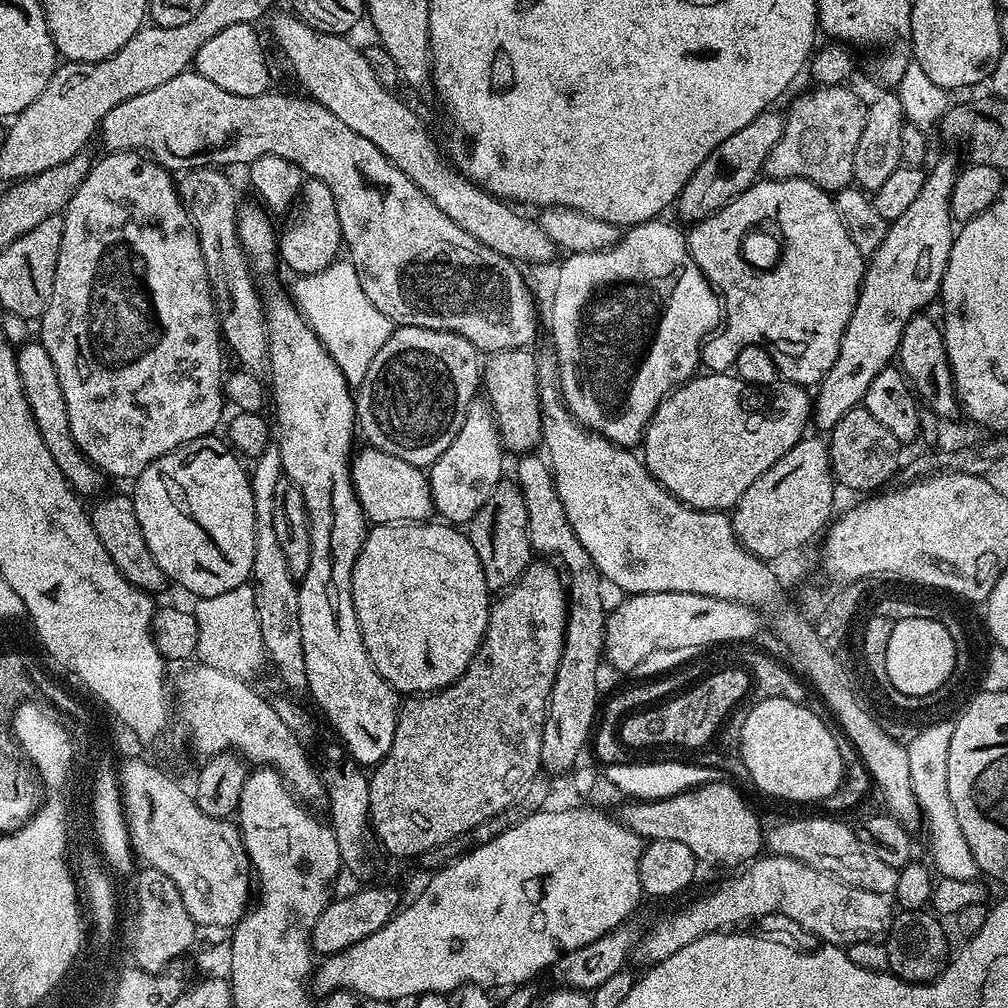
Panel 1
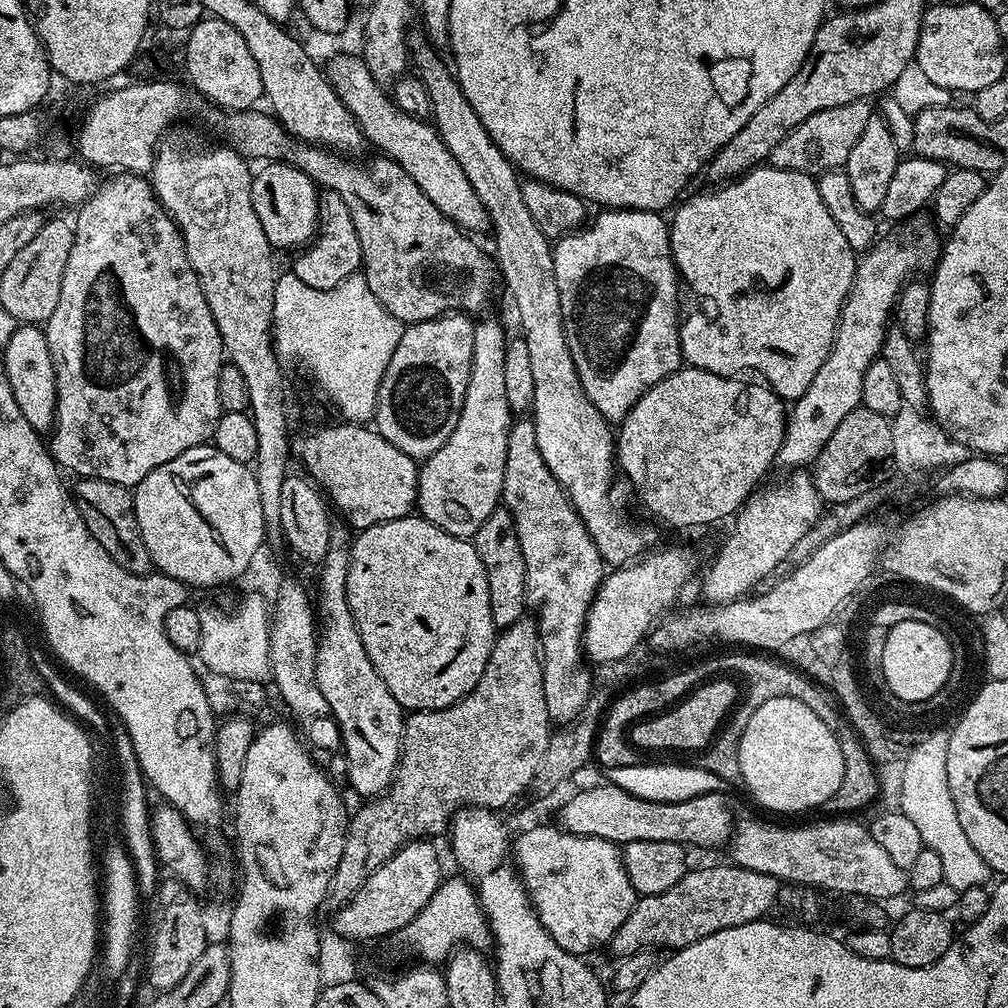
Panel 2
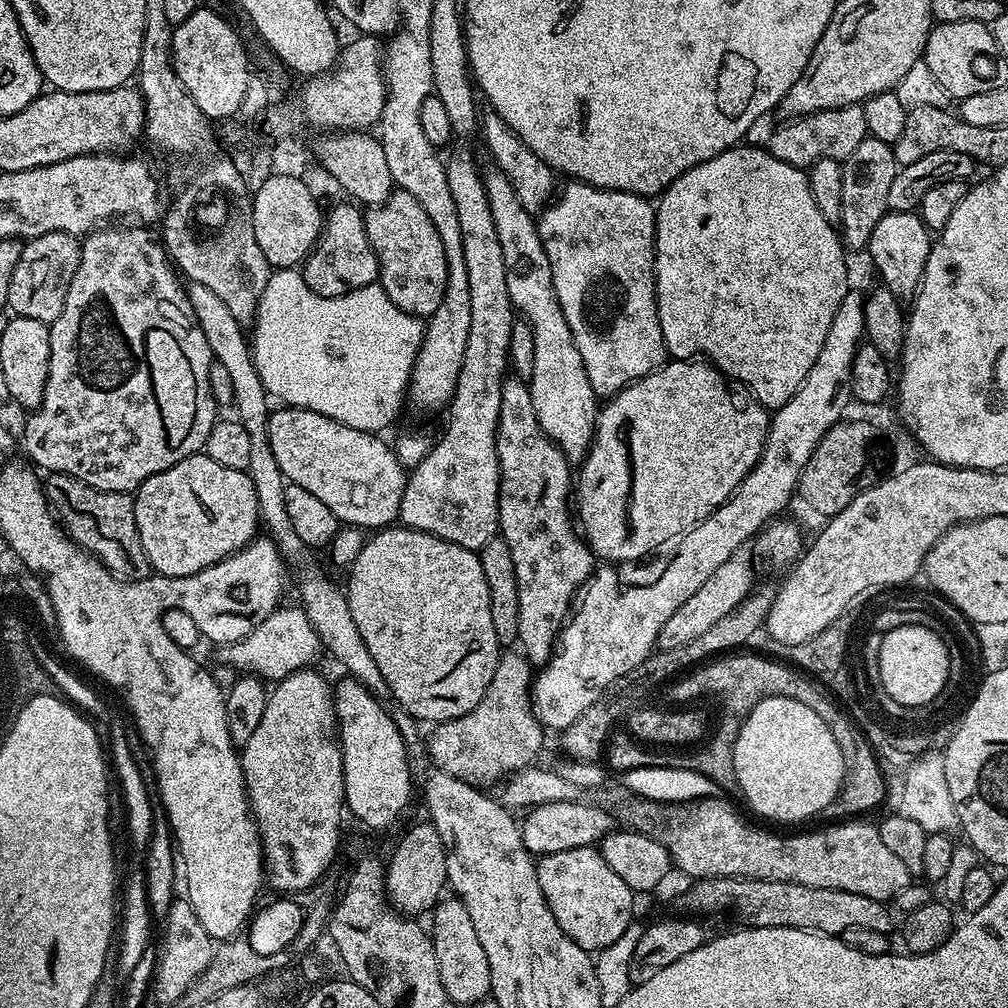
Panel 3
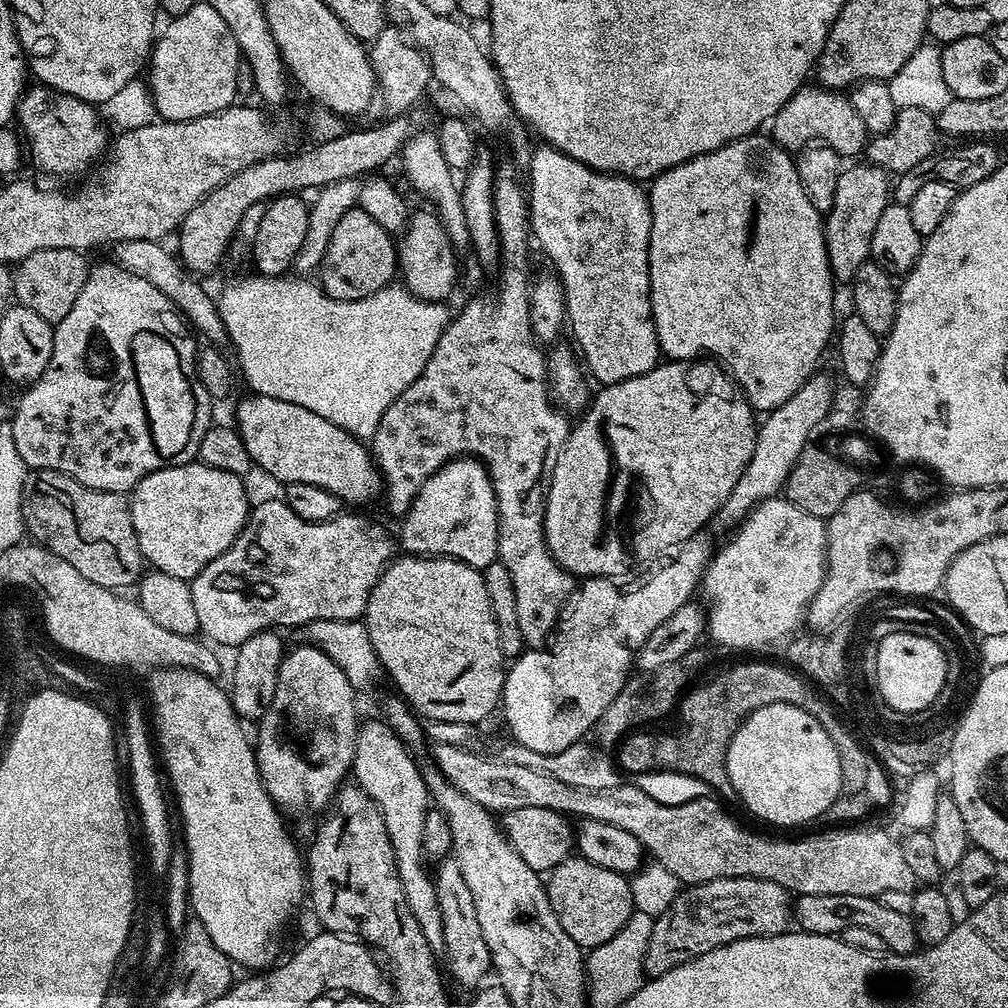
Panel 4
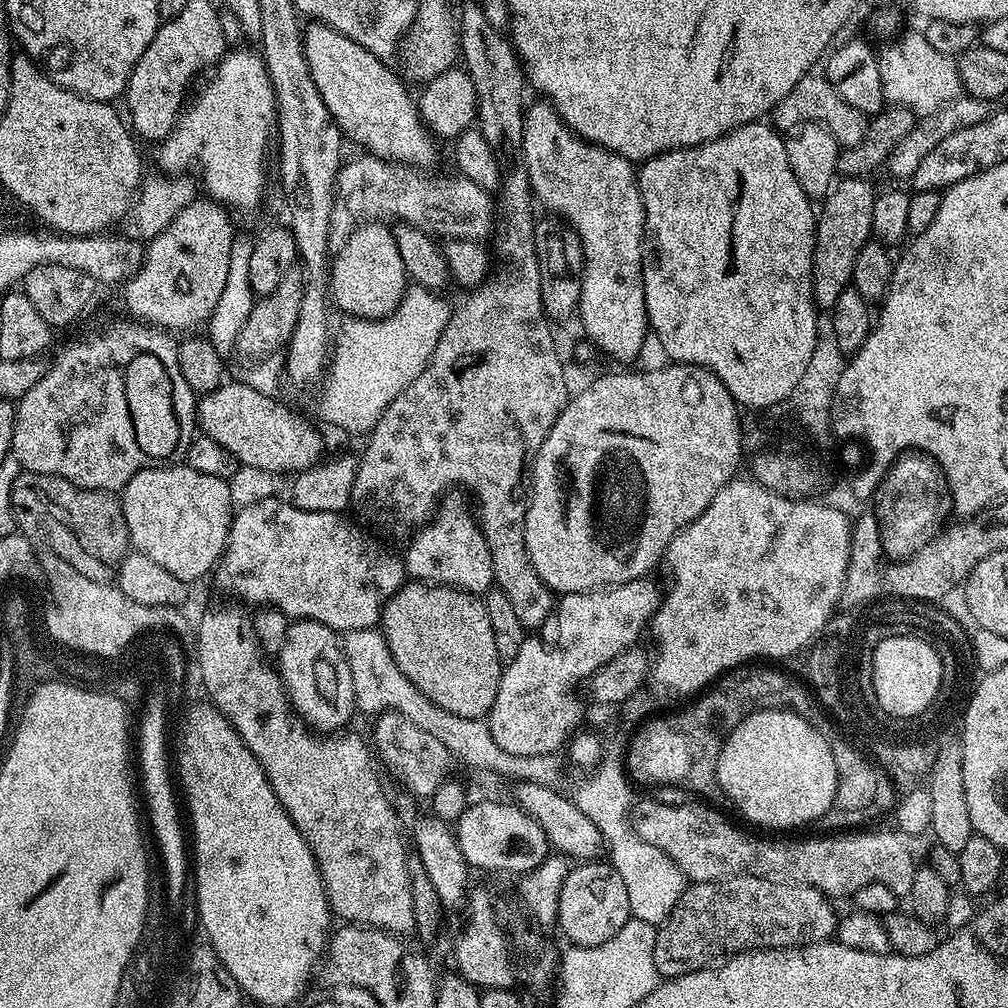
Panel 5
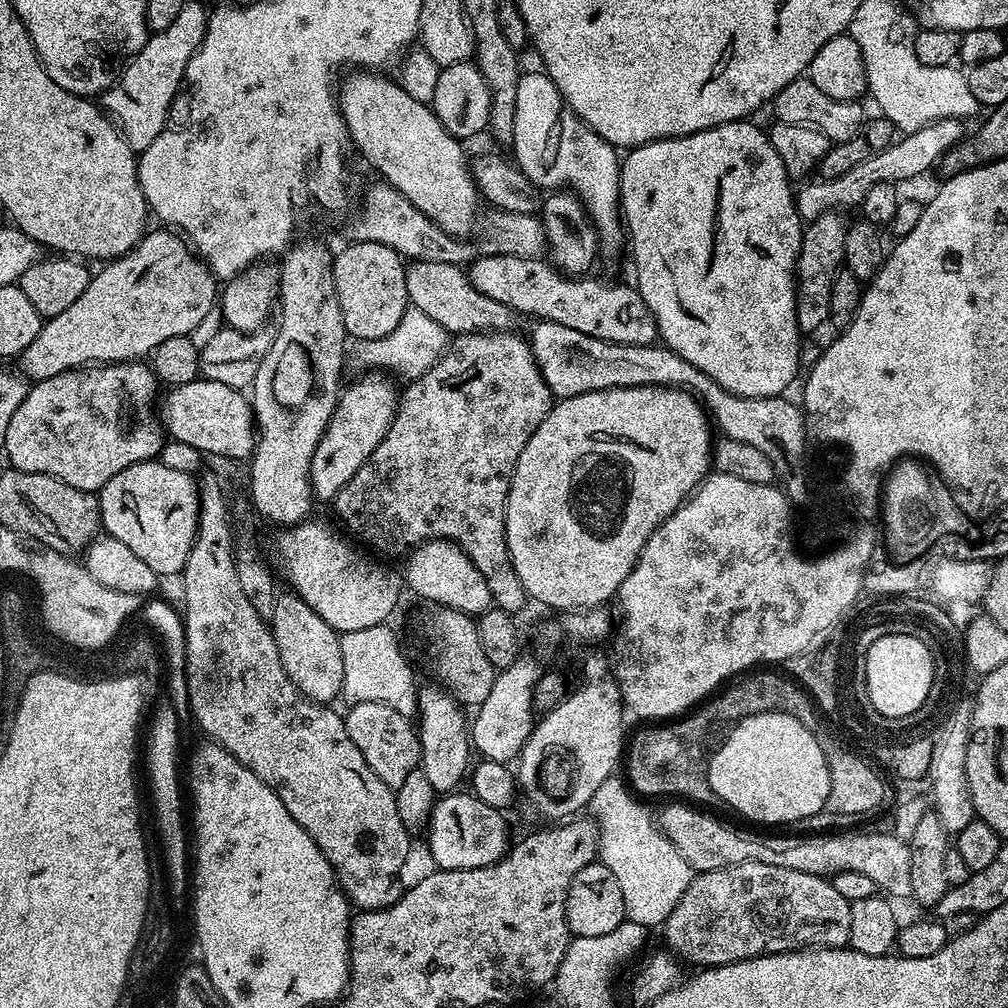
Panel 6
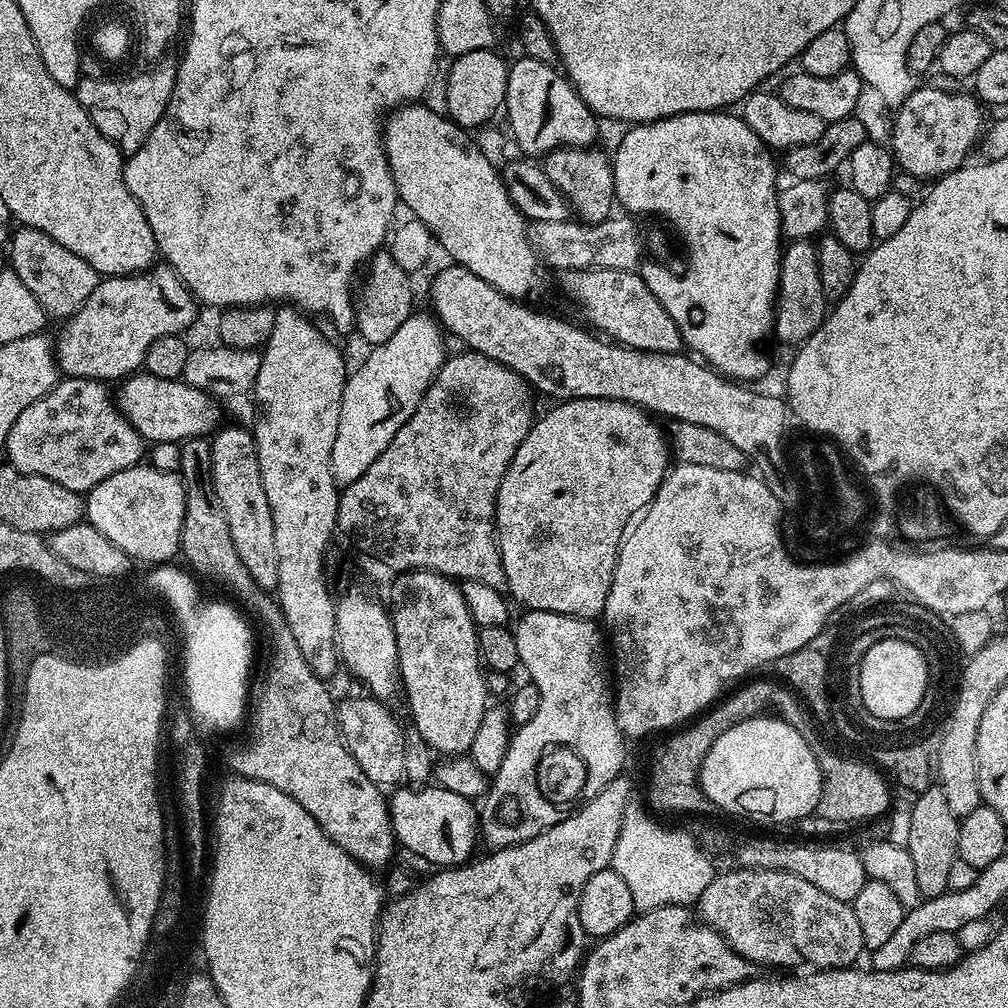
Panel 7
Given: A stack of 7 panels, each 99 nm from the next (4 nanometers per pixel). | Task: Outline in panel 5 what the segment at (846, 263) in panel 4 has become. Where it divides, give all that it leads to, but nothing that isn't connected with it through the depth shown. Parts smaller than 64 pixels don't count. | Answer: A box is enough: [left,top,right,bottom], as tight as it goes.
[812,178,878,310]

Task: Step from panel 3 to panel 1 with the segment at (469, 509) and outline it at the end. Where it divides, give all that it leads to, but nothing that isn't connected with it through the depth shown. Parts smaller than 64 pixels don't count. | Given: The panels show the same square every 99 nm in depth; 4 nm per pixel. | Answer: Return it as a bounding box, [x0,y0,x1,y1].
[427,400,506,526]

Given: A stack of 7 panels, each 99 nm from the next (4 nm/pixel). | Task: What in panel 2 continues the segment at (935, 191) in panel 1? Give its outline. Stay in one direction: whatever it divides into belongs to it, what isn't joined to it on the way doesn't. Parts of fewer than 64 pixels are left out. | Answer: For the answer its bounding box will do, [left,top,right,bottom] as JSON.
[776,223,941,470]

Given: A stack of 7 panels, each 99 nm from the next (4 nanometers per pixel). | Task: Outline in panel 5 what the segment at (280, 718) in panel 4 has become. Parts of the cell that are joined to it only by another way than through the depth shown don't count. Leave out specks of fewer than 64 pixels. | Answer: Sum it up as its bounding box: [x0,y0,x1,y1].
[278,620,357,734]

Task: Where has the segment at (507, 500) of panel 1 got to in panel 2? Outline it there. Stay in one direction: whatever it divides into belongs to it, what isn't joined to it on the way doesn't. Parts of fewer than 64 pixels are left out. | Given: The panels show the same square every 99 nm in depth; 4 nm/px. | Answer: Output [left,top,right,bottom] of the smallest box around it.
[474,506,526,629]

